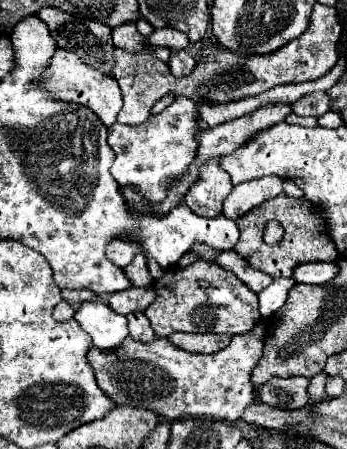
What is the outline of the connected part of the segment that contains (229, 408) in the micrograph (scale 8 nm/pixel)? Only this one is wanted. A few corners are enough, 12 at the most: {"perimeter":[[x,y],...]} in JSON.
{"perimeter":[[266,324],[216,354],[168,338],[90,348],[116,404],[234,422]]}

